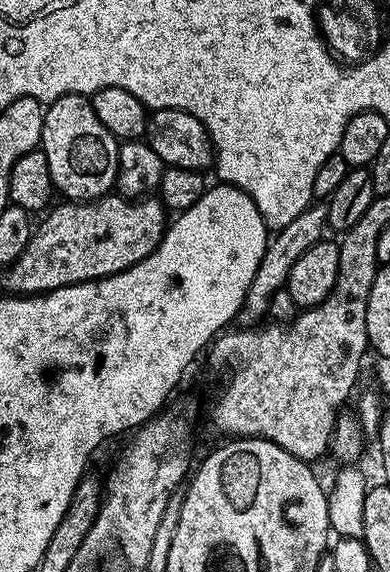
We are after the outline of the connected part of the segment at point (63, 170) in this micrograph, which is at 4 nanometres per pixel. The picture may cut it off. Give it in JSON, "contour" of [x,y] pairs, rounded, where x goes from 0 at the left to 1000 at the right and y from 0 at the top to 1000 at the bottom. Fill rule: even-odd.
{"contour":[[[172,163],[118,185],[110,201],[105,257],[126,278],[131,322],[185,351],[246,351],[295,330],[308,248],[249,208],[231,175],[197,163]]]}

